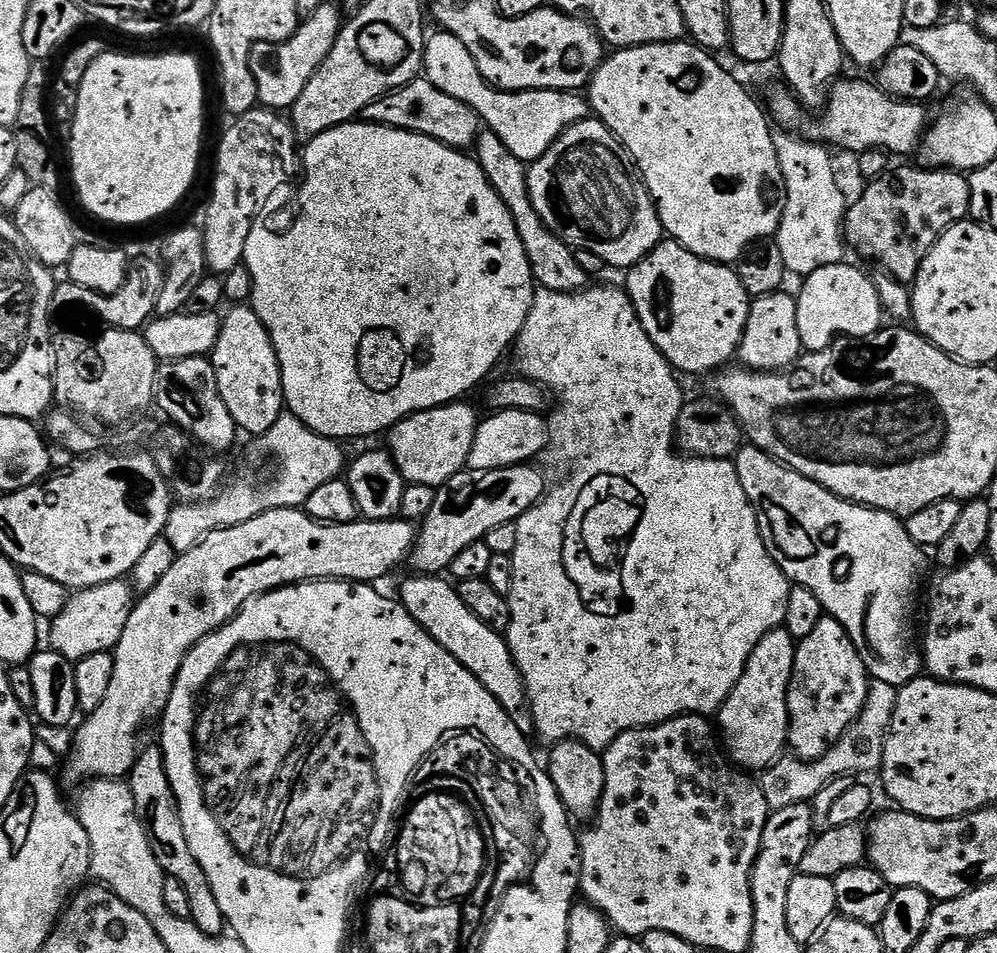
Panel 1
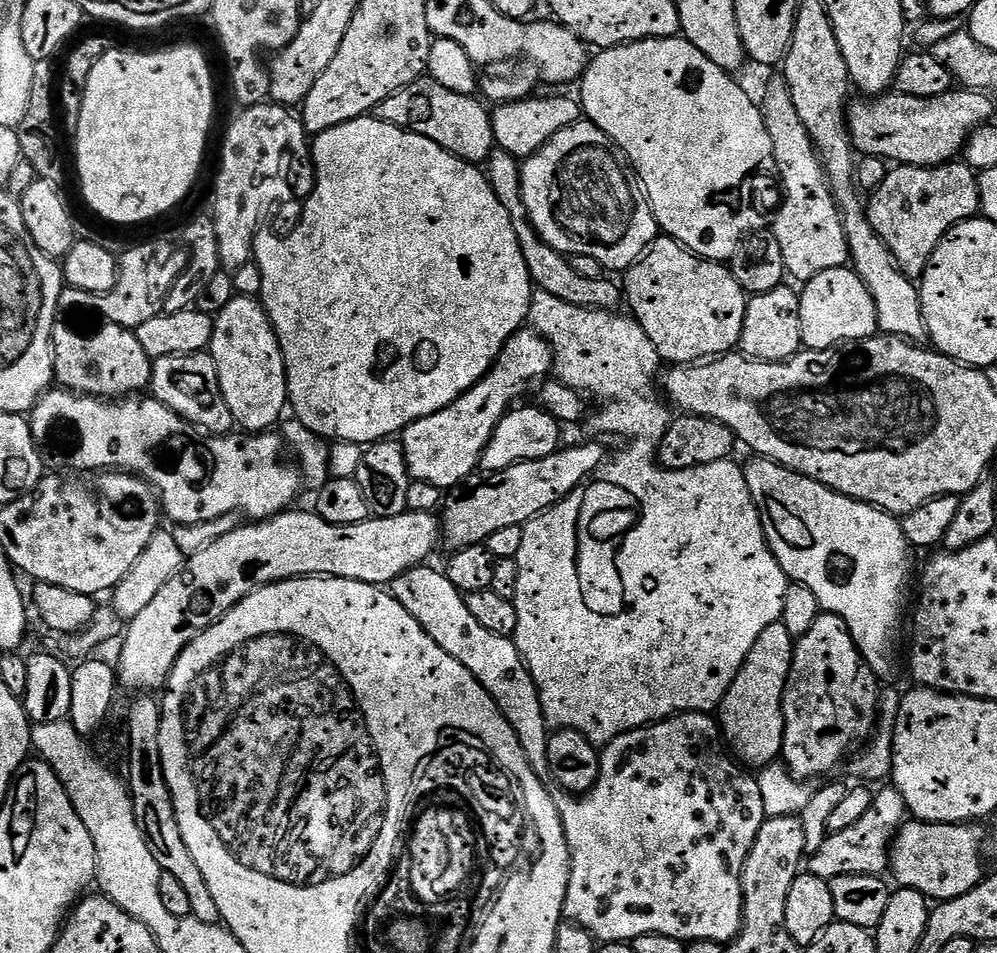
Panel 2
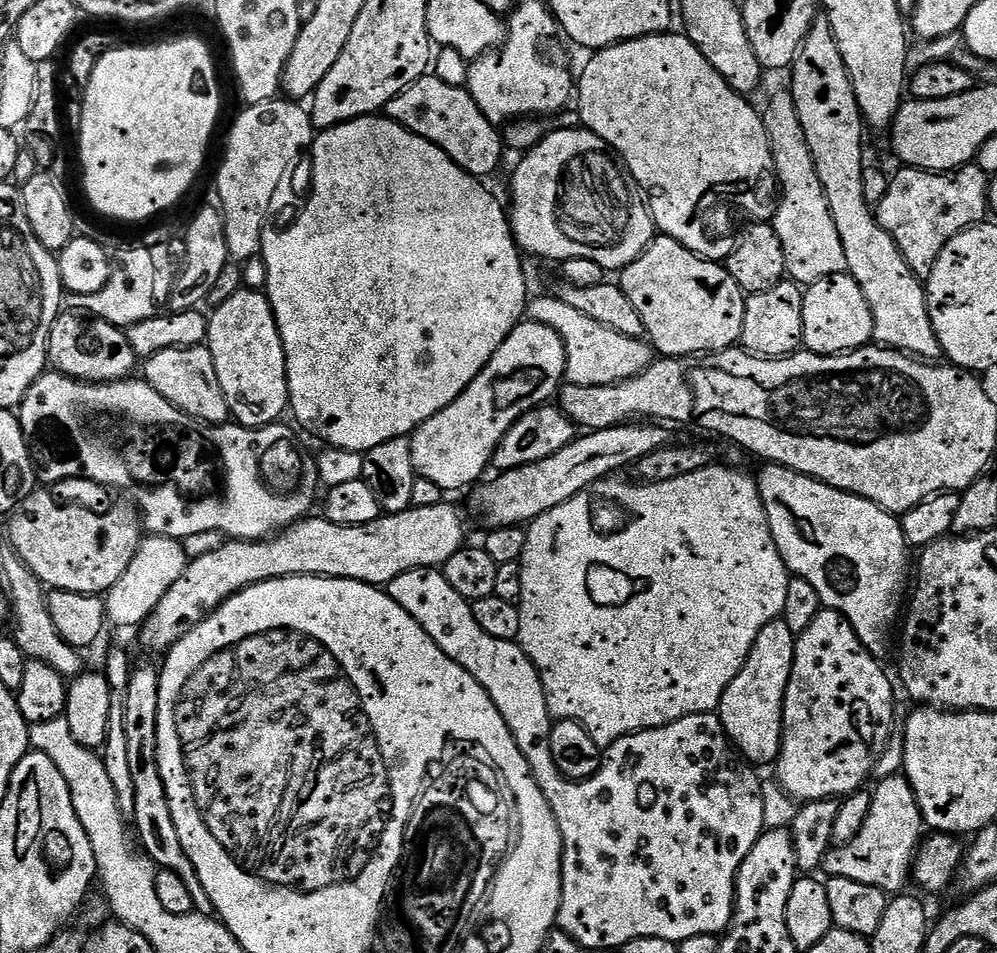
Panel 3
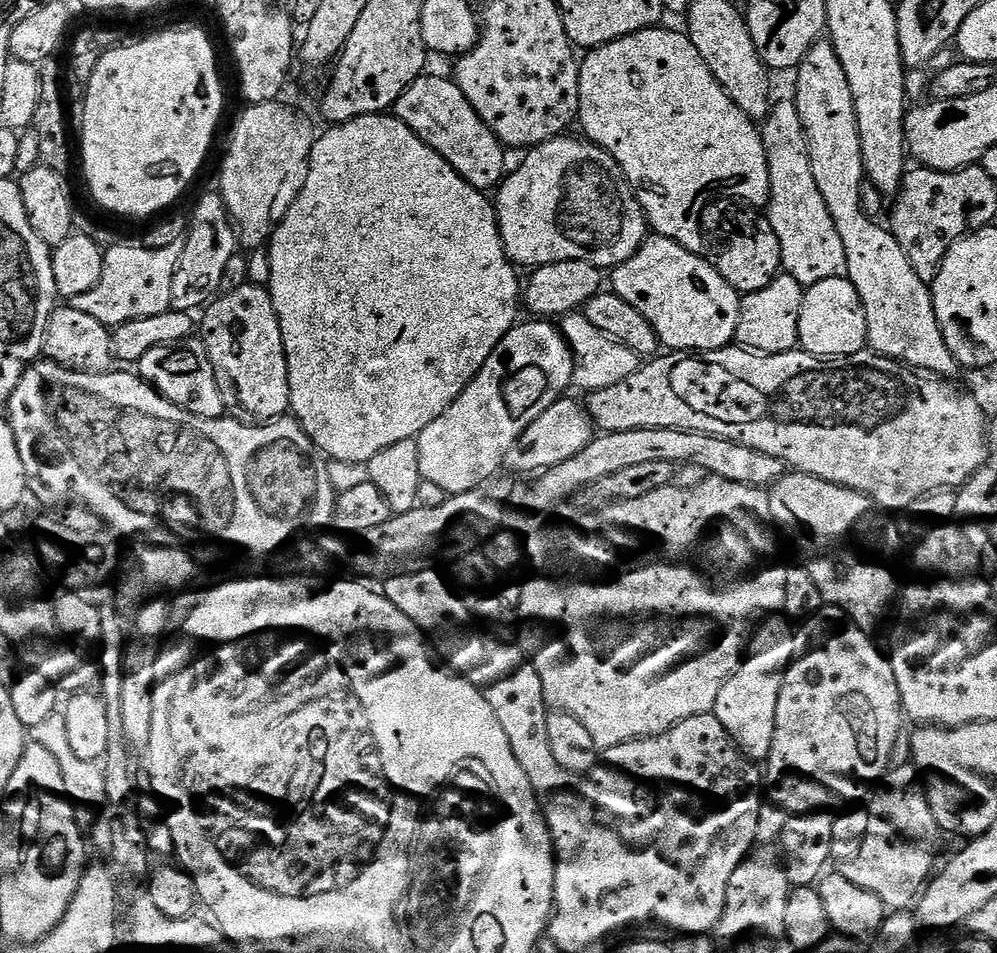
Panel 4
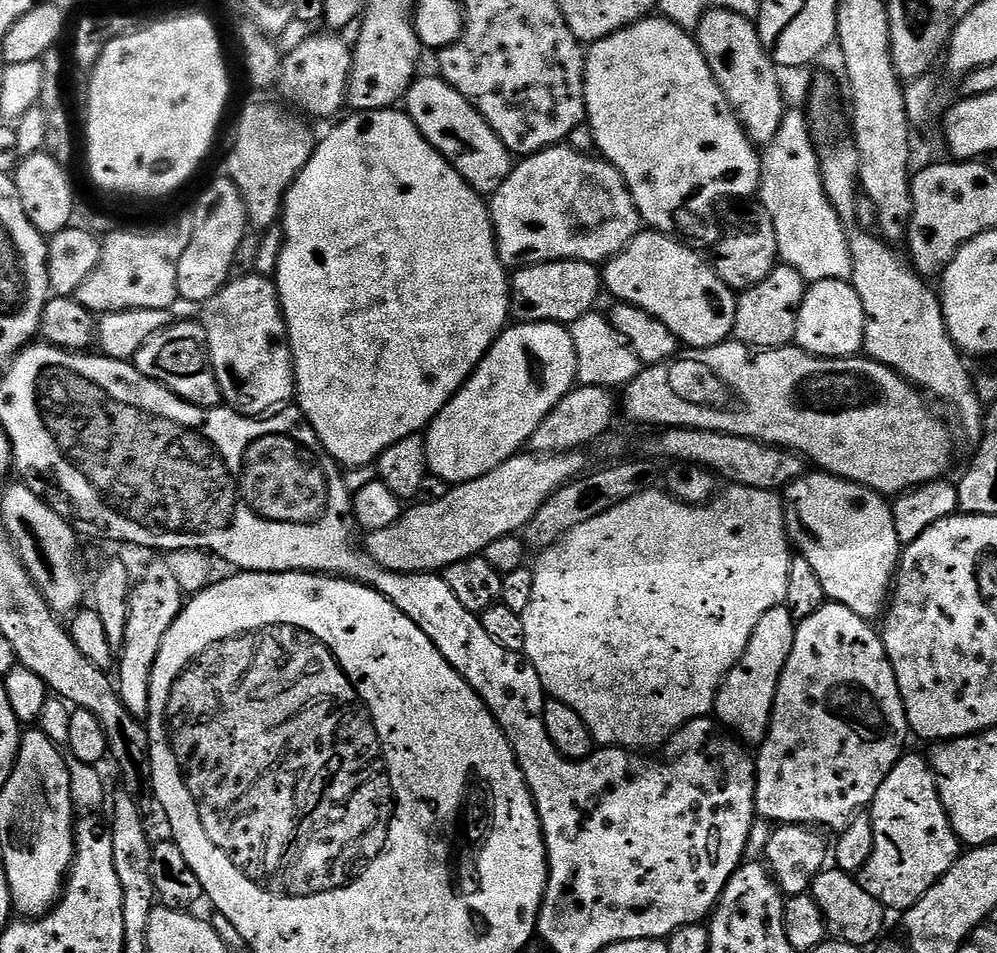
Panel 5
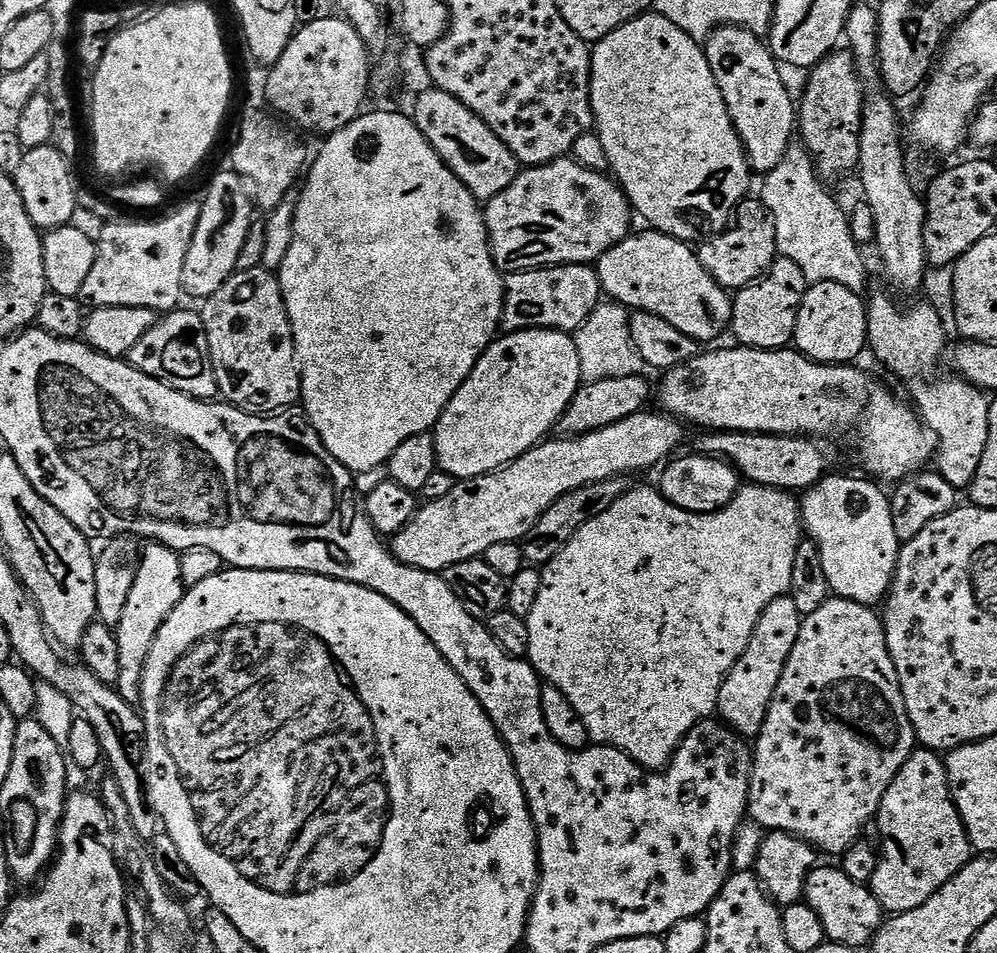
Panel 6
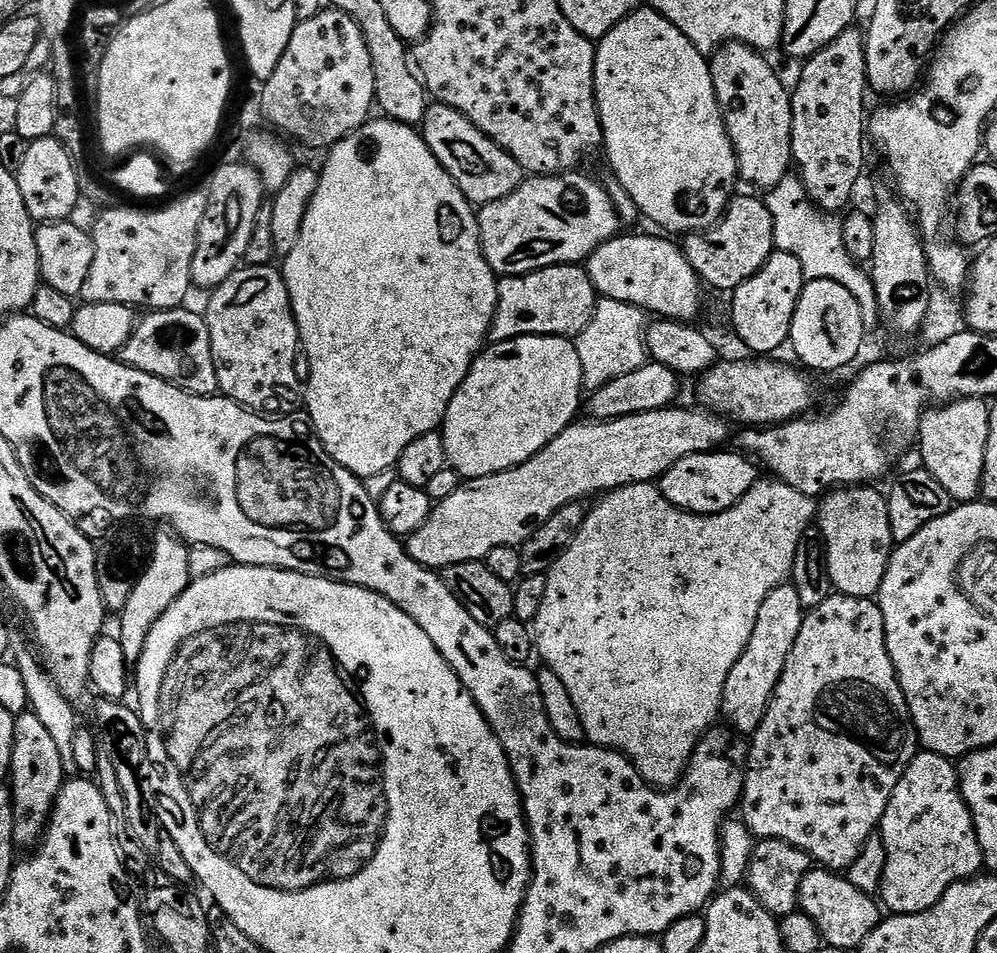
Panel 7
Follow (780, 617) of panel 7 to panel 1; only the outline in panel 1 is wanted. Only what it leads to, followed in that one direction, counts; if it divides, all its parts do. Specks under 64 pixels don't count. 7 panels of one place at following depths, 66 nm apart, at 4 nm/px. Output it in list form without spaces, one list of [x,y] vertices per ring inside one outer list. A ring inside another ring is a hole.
[[[783,626],[766,633],[762,642],[754,646],[742,678],[732,687],[732,693],[720,707],[718,732],[723,747],[731,763],[741,769],[767,770],[785,755],[788,744],[788,683],[794,670],[796,646],[797,641]]]

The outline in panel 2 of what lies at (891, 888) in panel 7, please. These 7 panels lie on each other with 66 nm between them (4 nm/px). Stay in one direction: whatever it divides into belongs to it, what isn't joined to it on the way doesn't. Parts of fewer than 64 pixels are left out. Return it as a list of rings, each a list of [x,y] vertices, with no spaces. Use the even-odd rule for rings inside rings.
[[[895,786],[884,787],[888,788],[873,795],[870,810],[866,810],[865,816],[859,822],[854,822],[850,830],[828,833],[826,842],[822,842],[822,846],[818,846],[818,850],[807,857],[807,871],[826,881],[846,874],[883,877],[889,871],[890,849],[897,832],[905,823],[906,809],[898,789]]]

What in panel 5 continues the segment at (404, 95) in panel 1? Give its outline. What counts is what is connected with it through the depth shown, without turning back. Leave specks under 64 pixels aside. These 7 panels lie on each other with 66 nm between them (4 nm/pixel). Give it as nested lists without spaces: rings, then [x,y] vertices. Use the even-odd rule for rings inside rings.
[[[421,75],[412,81],[406,97],[406,111],[418,126],[420,133],[449,160],[458,174],[476,192],[491,194],[502,186],[502,182],[512,173],[513,153],[494,134],[486,118],[454,86],[450,86],[439,75]],[[408,104],[408,105],[407,105]]]

